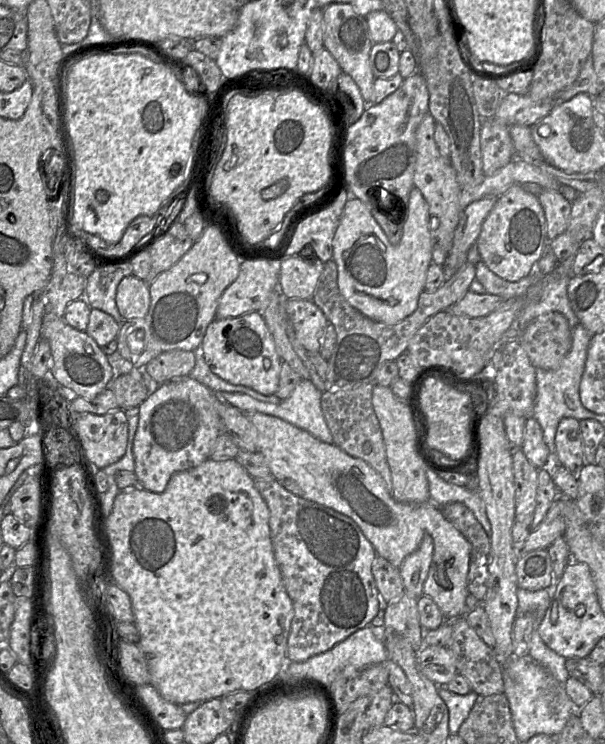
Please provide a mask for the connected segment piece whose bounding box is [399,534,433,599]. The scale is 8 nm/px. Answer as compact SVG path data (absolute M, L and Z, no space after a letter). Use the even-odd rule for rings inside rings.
M425 534L418 549L408 555L402 562L400 575L404 592L414 598L423 595L422 588L428 574L433 555L433 539Z

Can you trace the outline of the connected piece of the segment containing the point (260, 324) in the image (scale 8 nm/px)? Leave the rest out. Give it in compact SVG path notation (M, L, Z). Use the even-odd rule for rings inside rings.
M261 312L214 319L206 329L201 349L209 369L221 379L233 385L249 387L263 395L276 393L282 360Z

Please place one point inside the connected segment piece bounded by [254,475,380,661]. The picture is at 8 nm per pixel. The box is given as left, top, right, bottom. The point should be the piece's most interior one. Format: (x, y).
(325, 560)

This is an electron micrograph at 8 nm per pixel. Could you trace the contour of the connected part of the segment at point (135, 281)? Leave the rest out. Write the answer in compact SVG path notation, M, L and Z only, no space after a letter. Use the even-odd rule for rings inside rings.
M134 275L120 281L116 291L116 305L125 320L147 315L150 306L149 285Z

